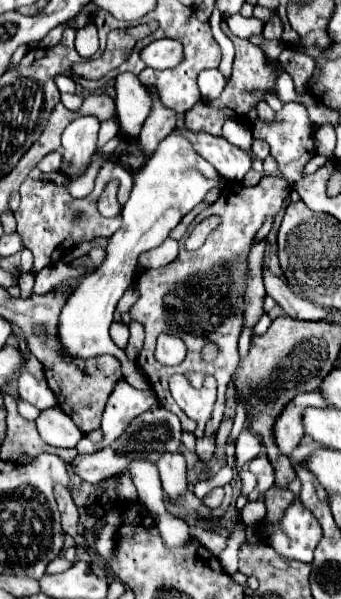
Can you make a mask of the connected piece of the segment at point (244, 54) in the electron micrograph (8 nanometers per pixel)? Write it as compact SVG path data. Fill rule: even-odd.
M226 21L222 25L222 31L228 33L228 37L232 39L234 47L236 47L236 57L234 57L234 71L232 71L232 77L228 81L228 85L224 87L222 95L214 101L200 101L198 105L194 105L188 113L190 113L190 129L194 131L208 131L208 133L214 133L214 135L220 135L222 131L222 121L226 117L232 117L232 119L238 119L242 123L246 123L248 119L244 117L252 105L256 105L258 101L262 99L256 99L258 93L262 93L264 89L274 89L274 79L278 75L278 69L276 67L270 67L264 59L264 53L260 51L260 47L256 47L254 43L250 43L248 39L240 39L236 35L230 33Z

